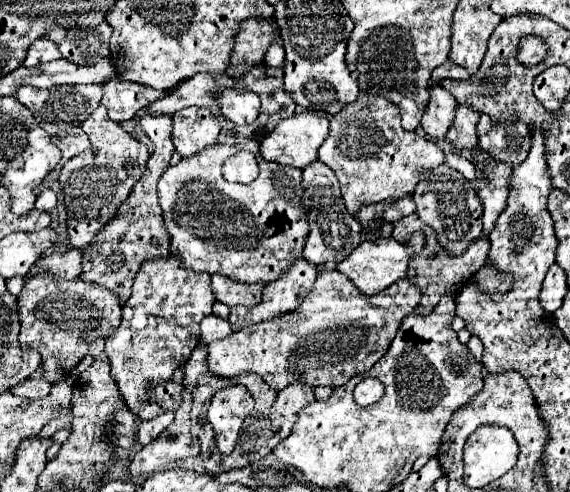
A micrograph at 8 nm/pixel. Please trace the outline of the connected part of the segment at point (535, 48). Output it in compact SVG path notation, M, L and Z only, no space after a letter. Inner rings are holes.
M523 36L519 42L518 60L532 67L540 63L547 54L547 46L539 36ZM525 46L525 48L523 48Z

